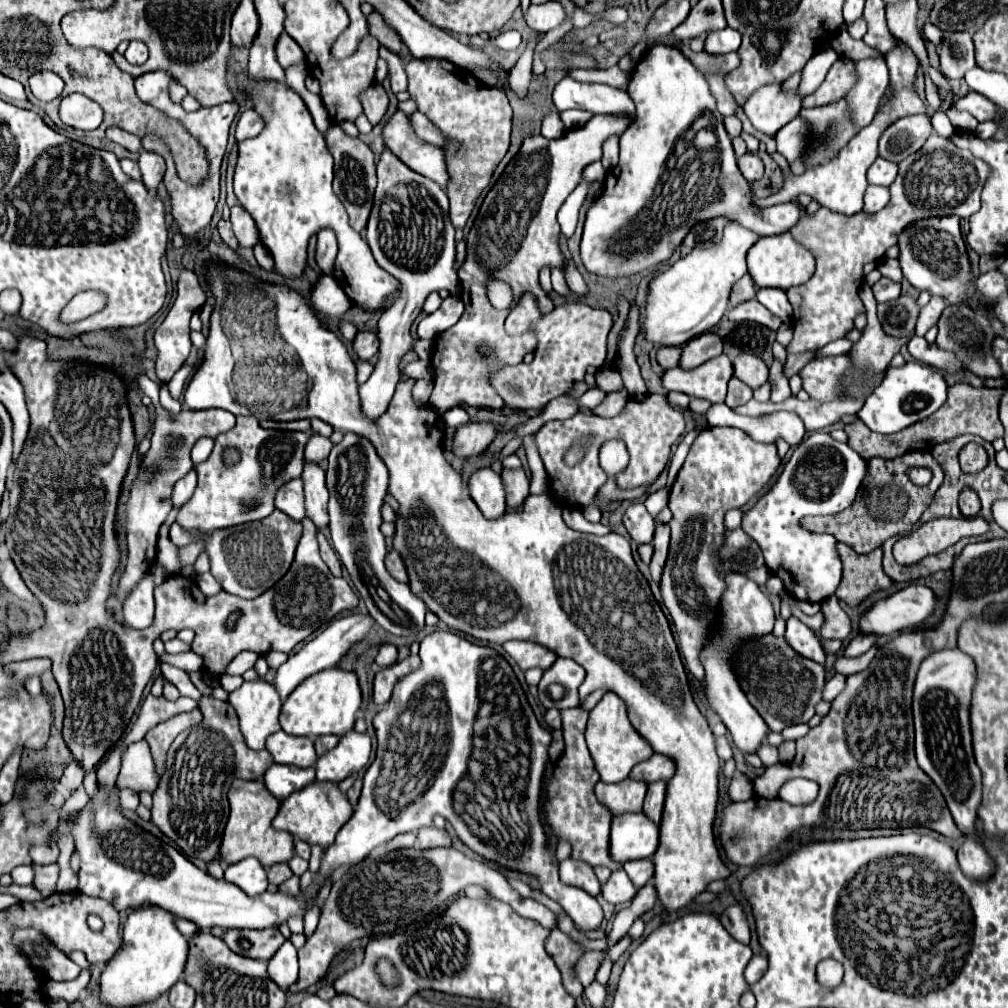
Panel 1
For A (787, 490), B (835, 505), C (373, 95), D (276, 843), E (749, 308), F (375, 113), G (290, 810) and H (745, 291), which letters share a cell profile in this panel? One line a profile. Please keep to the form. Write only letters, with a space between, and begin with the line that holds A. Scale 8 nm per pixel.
A B
C F
D
E
G
H

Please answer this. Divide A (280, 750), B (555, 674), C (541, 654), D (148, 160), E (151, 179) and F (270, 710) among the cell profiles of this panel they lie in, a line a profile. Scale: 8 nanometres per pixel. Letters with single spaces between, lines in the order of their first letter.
A
B
C
D E
F

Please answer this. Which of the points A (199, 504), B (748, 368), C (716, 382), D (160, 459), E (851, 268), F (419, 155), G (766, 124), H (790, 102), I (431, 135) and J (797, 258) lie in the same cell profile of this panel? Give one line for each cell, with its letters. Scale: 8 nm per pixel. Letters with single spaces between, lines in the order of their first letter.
A
B
C
D
E
F
G H
I
J

